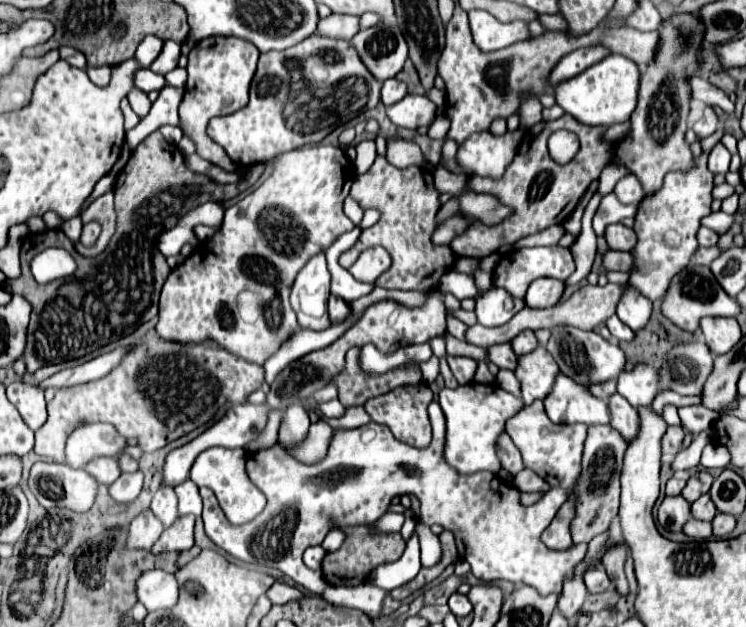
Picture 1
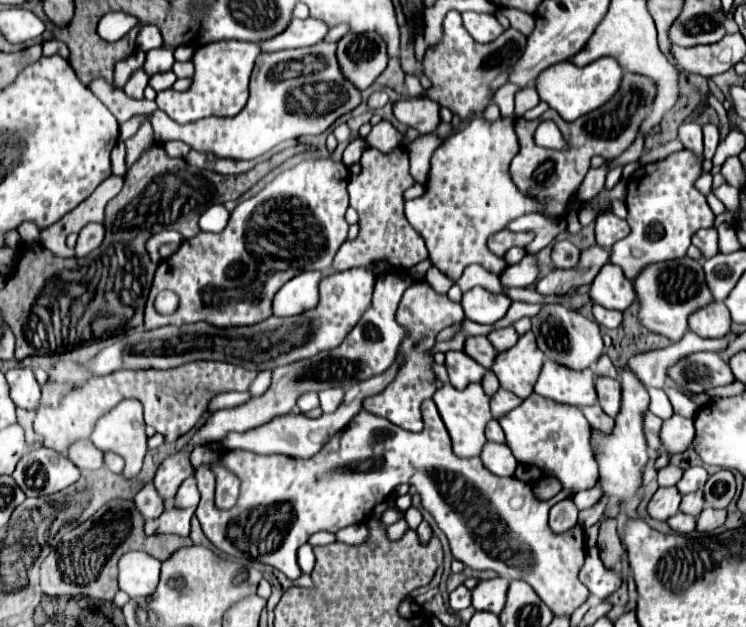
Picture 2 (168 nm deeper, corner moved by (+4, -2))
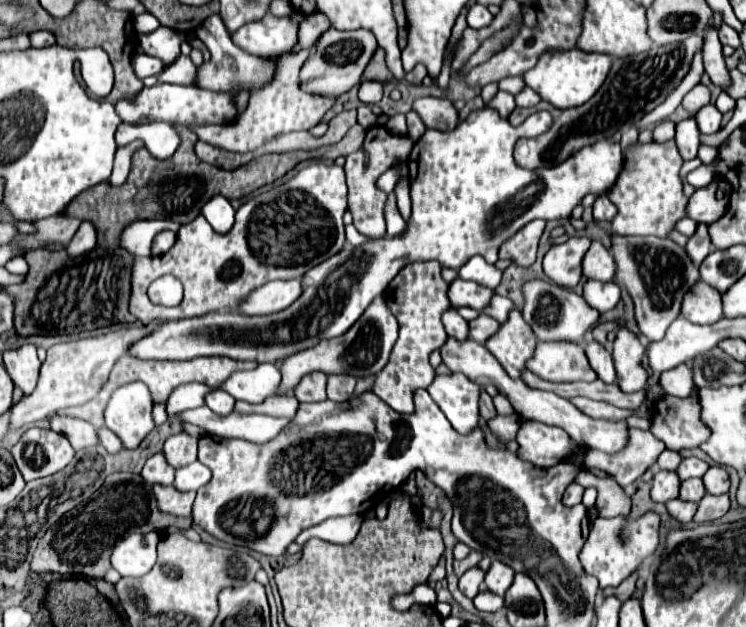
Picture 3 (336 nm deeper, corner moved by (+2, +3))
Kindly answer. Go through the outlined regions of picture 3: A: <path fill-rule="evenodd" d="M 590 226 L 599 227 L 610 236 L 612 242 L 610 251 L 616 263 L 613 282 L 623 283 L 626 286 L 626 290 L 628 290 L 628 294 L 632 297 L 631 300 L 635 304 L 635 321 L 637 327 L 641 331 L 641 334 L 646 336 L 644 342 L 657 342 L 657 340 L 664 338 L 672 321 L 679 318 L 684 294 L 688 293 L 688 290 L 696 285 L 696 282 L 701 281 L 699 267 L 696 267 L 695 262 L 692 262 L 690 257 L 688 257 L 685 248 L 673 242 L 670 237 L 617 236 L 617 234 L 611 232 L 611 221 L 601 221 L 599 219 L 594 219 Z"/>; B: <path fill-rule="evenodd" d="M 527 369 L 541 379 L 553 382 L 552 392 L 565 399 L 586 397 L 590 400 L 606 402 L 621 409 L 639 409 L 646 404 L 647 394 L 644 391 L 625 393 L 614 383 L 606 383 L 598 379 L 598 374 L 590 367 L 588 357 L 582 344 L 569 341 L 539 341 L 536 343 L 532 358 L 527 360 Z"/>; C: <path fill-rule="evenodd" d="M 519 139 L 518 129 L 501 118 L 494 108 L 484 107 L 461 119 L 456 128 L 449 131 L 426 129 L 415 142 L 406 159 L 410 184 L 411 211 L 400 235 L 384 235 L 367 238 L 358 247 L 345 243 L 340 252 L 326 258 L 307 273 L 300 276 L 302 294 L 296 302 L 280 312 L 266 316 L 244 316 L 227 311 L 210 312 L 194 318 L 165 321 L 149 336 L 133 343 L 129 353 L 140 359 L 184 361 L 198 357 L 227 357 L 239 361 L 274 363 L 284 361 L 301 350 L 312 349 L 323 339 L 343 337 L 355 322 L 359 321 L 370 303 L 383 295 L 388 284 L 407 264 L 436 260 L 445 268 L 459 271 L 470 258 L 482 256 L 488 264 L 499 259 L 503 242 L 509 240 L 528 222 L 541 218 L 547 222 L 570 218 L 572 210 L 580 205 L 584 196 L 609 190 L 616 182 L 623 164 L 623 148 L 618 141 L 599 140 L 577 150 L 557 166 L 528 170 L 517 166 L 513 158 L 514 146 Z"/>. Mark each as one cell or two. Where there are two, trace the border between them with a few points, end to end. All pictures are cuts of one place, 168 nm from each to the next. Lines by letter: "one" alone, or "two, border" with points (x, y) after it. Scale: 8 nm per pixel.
A: one
B: two, border (597, 379), (592, 381), (577, 380), (555, 383)
C: one

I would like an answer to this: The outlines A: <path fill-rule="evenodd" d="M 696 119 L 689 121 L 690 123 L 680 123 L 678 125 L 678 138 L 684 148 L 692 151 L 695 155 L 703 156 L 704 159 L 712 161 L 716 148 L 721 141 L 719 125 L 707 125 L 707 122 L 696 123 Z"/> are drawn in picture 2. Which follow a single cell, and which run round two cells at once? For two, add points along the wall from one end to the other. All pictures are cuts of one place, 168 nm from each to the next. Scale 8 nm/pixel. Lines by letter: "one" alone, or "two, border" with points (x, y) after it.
A: two, border (703, 123), (702, 139), (703, 155)

